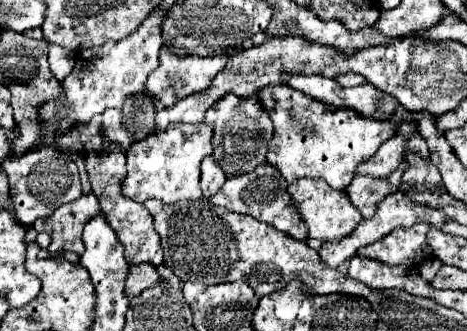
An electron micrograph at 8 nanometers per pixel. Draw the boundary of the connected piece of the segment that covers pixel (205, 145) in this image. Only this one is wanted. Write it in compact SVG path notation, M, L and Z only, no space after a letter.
M171 122L167 130L151 134L147 140L135 142L127 148L127 178L123 182L123 194L135 202L145 202L149 198L161 200L165 204L175 204L181 200L199 200L201 194L201 162L213 152L211 146L213 124L197 122Z

